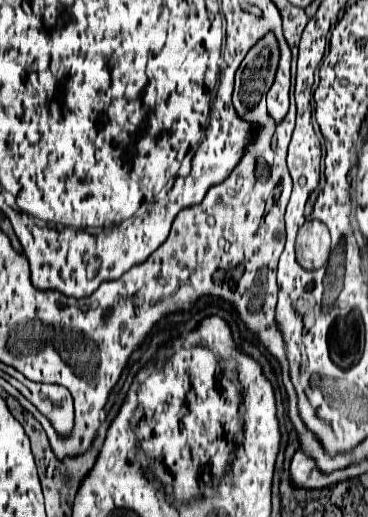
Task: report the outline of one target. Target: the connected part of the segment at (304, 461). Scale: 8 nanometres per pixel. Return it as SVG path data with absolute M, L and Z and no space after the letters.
M298 449L294 453L294 459L290 463L290 477L294 485L298 487L308 487L308 489L322 489L328 485L334 485L336 481L344 481L344 469L332 471L332 473L322 473L316 465L316 459L310 457L304 449Z

